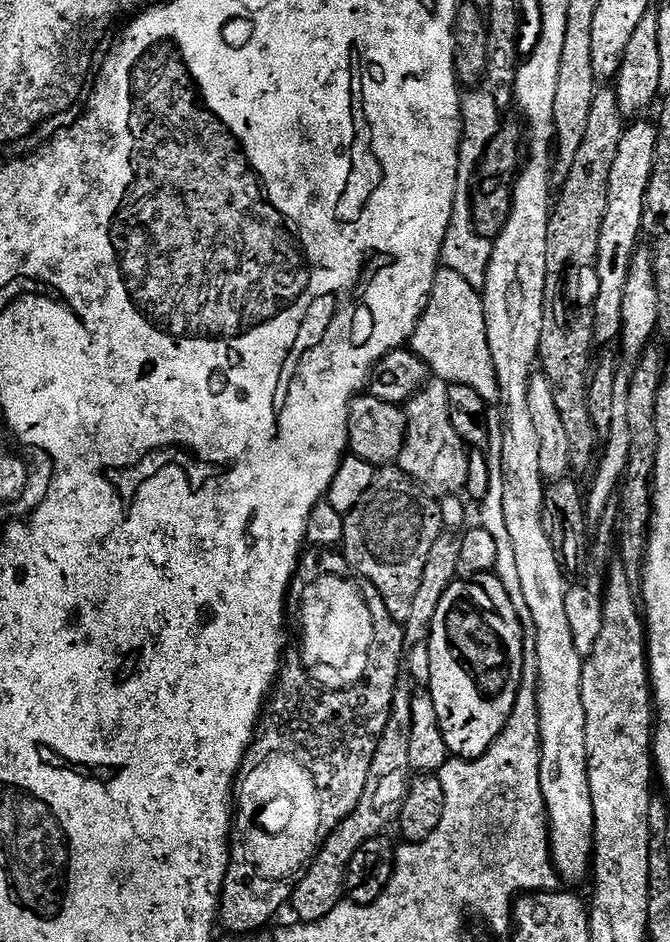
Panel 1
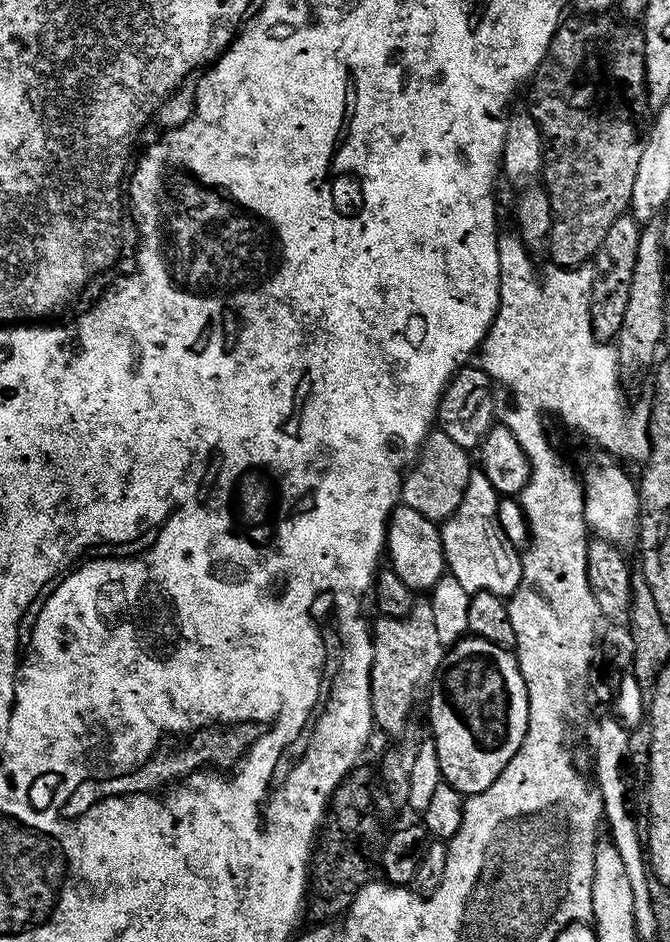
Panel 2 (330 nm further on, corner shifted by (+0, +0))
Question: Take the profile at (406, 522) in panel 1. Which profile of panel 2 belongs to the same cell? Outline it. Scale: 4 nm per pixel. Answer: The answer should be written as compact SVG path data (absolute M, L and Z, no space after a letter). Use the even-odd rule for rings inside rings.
M420 598L412 605L412 613L402 620L377 619L372 628L372 645L374 656L372 662L372 718L377 729L388 736L400 736L408 728L408 719L412 716L412 707L420 700L420 695L427 693L440 667L444 665L446 648L438 639L437 627L434 626L434 610L427 599Z

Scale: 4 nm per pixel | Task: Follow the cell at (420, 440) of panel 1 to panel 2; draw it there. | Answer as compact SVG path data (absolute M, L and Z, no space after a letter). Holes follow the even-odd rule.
M483 470L473 471L466 494L458 510L443 521L440 538L444 547L447 571L468 593L489 592L501 598L511 598L523 580L521 553L513 545L499 524L501 497L490 486Z

